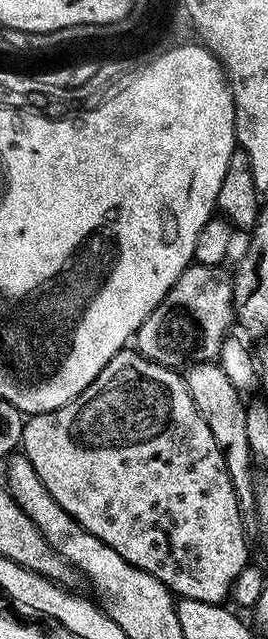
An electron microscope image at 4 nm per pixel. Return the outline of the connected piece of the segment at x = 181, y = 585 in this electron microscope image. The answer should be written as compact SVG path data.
M122 349L115 357L111 357L111 361L107 361L107 365L102 371L97 374L95 381L91 381L88 385L80 391L80 393L74 397L71 401L67 401L67 405L63 405L59 409L54 411L44 411L38 415L30 415L25 419L25 428L21 434L21 446L20 450L29 459L31 465L34 466L35 473L39 475L39 479L43 485L46 486L48 493L55 501L63 507L74 521L78 523L89 534L93 534L103 541L107 545L111 545L111 549L115 549L115 553L119 553L119 557L123 557L131 565L135 565L139 569L143 569L147 573L151 573L160 583L169 588L173 592L174 596L182 599L191 598L193 601L209 602L216 604L224 604L226 600L230 598L231 588L233 582L239 577L239 573L243 573L245 567L250 566L251 559L249 559L249 539L247 534L247 528L243 520L241 520L241 510L239 509L239 501L235 497L235 489L231 485L231 477L227 473L227 465L225 464L225 454L219 449L219 445L215 441L215 437L211 437L211 429L207 429L207 421L203 421L203 417L199 413L199 409L195 409L195 401L191 401L191 393L187 389L184 378L178 373L172 366L165 366L161 363L156 363L155 360L149 359L147 356L143 356L136 349Z

